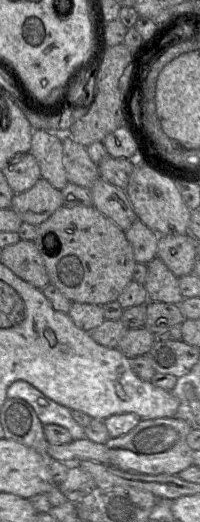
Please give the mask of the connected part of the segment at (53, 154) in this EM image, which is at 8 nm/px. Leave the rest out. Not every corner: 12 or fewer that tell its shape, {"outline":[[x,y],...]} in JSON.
{"outline":[[34,129],[30,153],[42,178],[68,184],[61,134]]}

